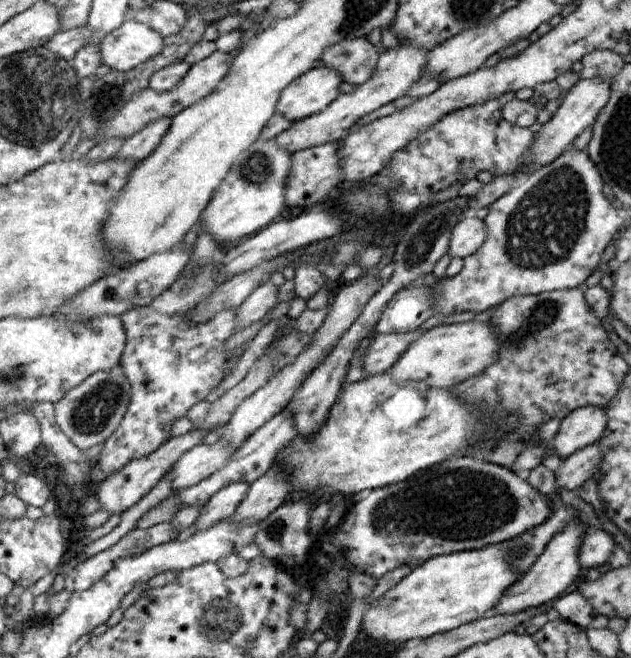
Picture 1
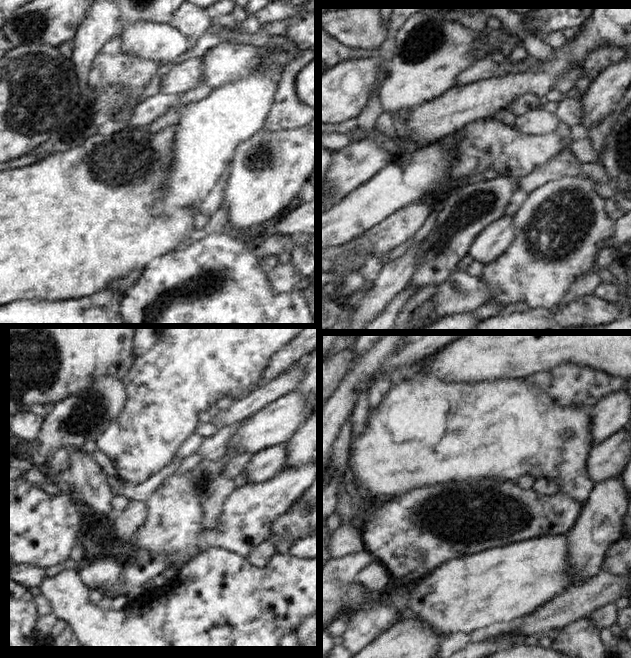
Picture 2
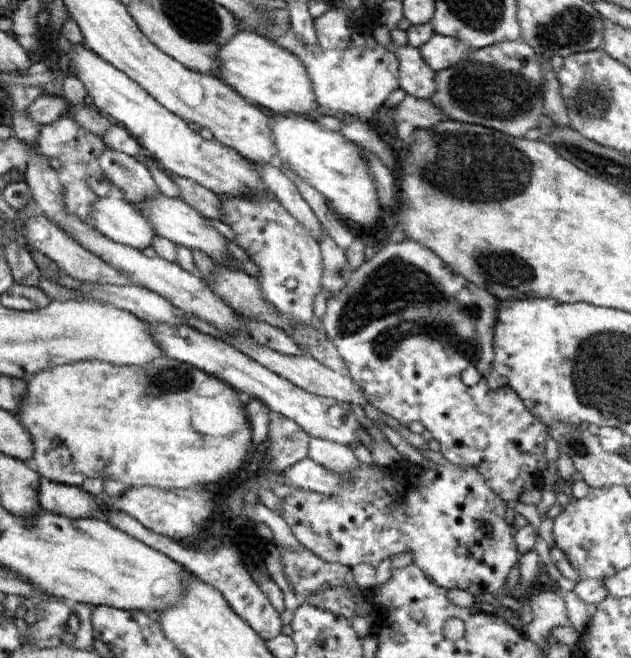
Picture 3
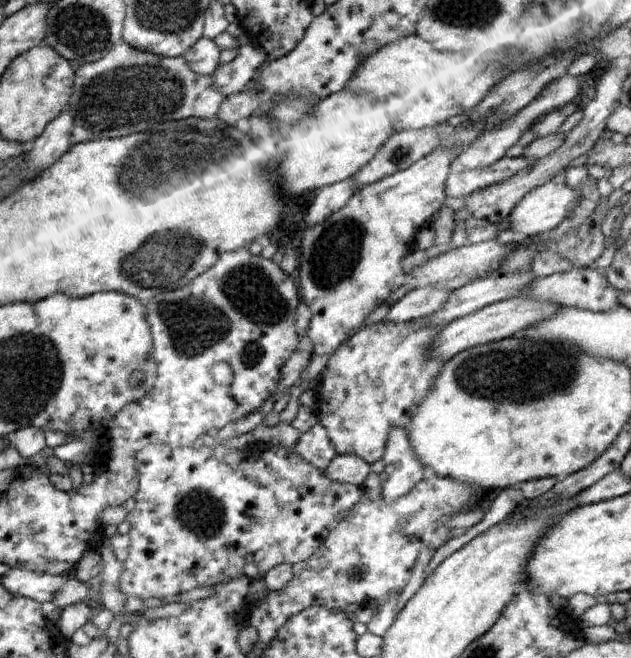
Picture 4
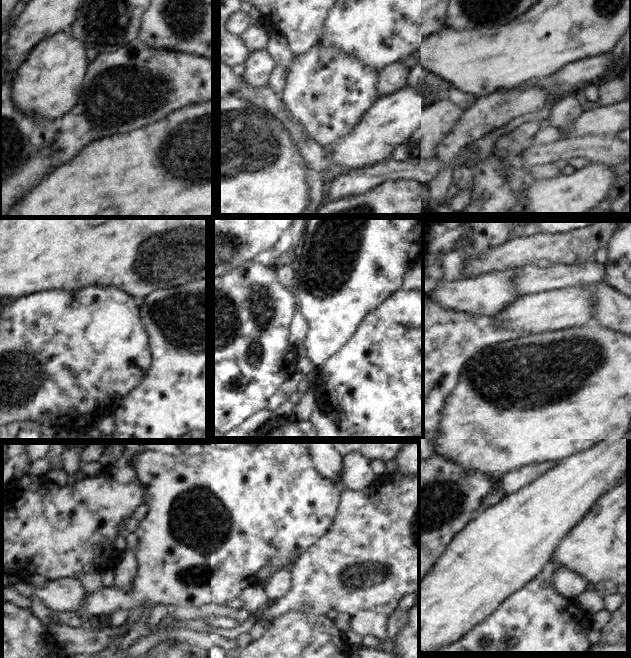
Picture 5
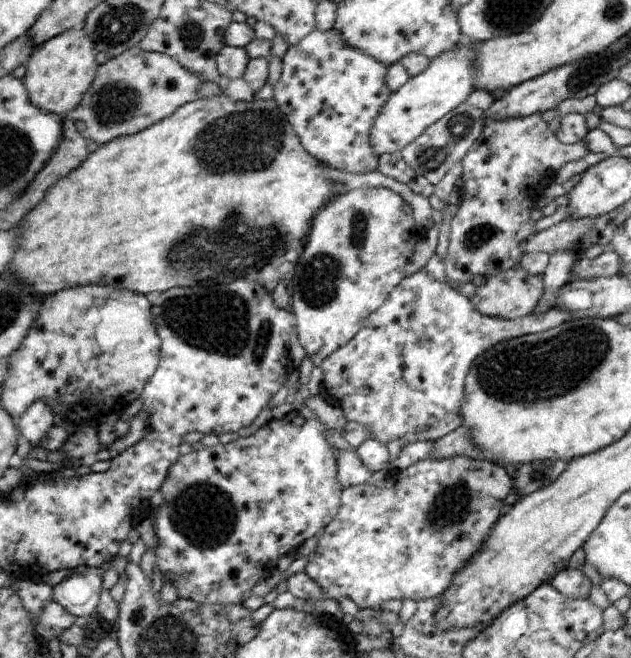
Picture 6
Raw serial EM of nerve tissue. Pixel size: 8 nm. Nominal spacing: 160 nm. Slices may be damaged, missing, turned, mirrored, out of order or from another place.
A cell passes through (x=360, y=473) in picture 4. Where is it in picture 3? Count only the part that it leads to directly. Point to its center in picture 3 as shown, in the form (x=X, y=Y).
(x=305, y=475)

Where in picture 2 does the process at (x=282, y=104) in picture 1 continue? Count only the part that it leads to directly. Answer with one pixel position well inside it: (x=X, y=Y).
(x=339, y=95)

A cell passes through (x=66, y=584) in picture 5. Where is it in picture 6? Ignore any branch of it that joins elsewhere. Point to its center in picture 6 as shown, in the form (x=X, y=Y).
(x=79, y=594)

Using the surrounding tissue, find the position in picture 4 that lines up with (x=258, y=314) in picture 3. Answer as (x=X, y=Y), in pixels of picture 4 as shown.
(x=376, y=312)

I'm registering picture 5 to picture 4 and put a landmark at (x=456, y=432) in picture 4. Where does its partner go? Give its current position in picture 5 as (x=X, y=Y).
(x=455, y=437)

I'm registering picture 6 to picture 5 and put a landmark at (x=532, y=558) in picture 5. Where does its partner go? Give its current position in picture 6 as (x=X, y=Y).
(x=538, y=566)

